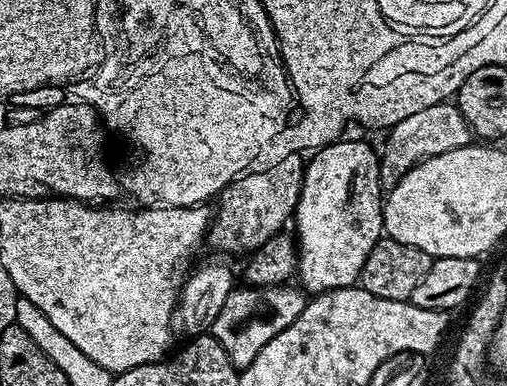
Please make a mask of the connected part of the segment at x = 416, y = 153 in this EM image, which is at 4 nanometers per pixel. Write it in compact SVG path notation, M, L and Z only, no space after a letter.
M452 101L426 107L422 111L413 112L406 120L388 129L387 140L379 152L380 184L384 191L392 190L401 177L405 176L418 163L443 152L467 147L474 143L475 135L456 103Z

